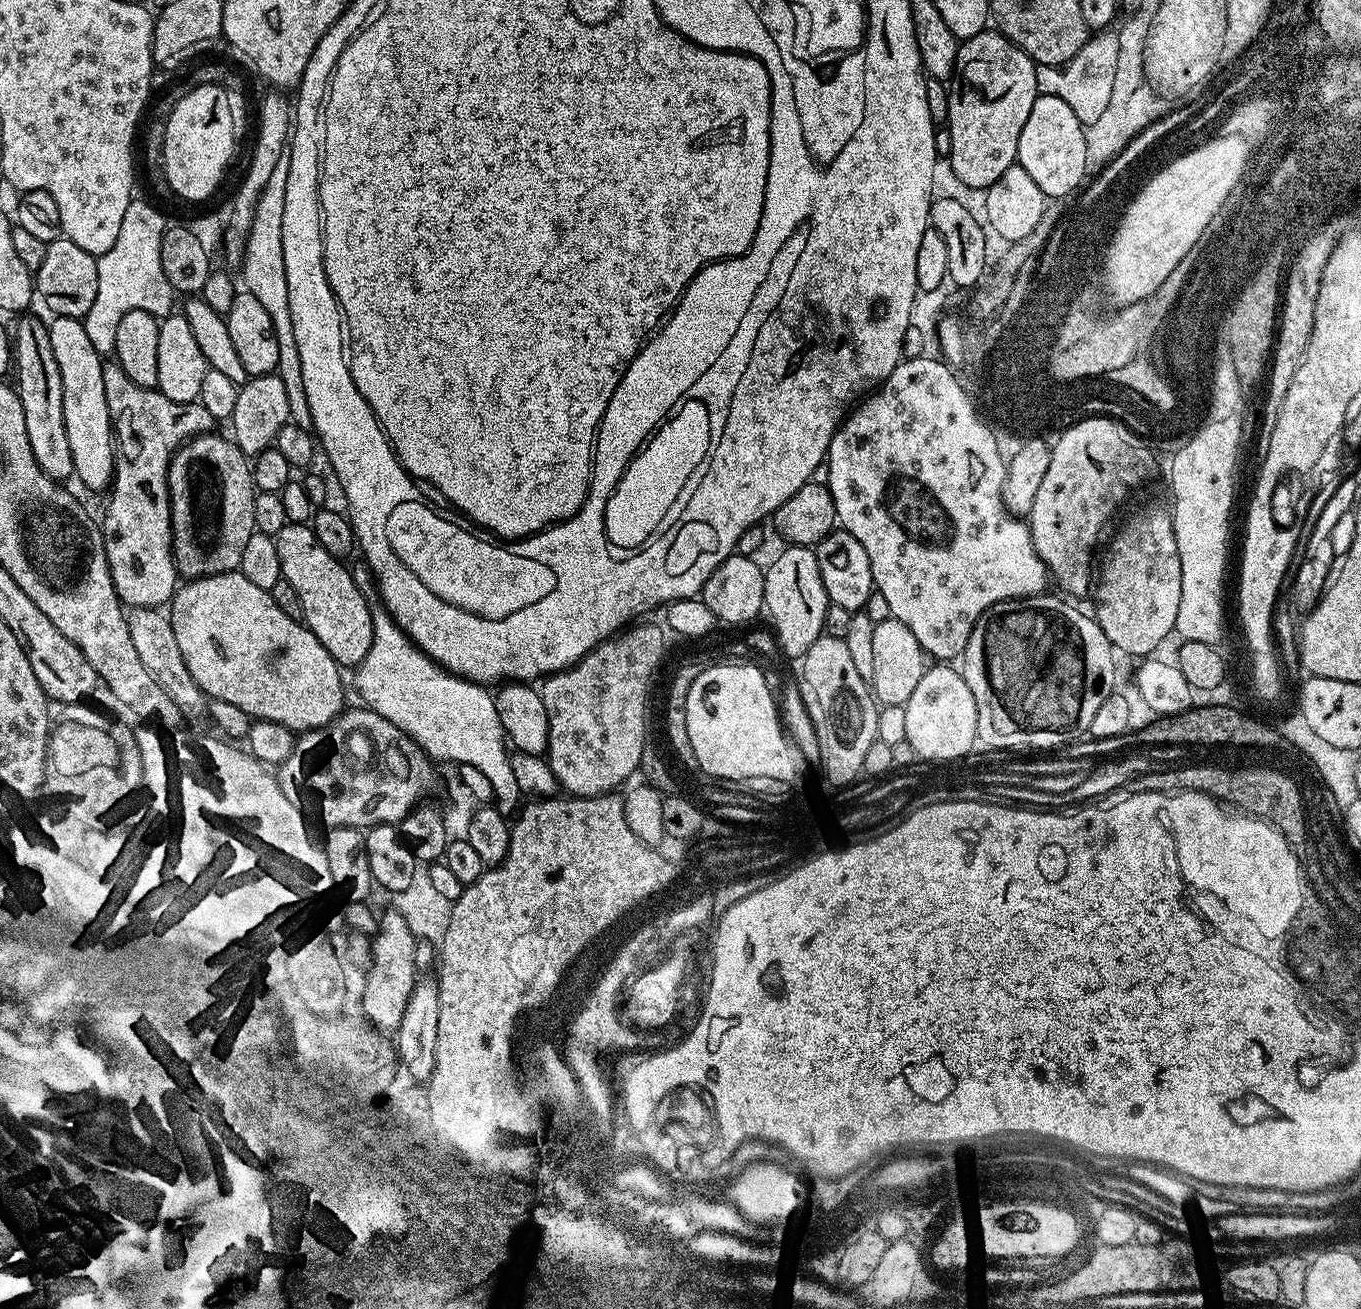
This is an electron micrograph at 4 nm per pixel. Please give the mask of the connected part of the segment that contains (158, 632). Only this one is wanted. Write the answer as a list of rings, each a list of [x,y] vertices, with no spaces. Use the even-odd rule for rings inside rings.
[[[132,608],[127,613],[128,629],[130,639],[134,642],[134,647],[138,650],[138,658],[146,665],[146,670],[154,674],[158,686],[162,686],[170,698],[180,708],[181,717],[185,719],[200,720],[208,716],[209,697],[190,678],[190,670],[186,670],[186,661],[182,659],[182,650],[178,650],[178,641],[174,639],[174,626],[167,615],[157,608]]]

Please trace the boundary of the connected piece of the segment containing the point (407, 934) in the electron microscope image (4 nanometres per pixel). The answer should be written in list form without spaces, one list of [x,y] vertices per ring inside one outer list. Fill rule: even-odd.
[[[388,910],[385,916],[379,917],[379,924],[375,935],[371,937],[370,945],[368,977],[364,980],[364,997],[360,1000],[361,1006],[364,1007],[362,1015],[377,1029],[395,1030],[402,1022],[406,1002],[418,979],[418,973],[416,973],[418,939],[411,932],[406,917],[395,910]]]

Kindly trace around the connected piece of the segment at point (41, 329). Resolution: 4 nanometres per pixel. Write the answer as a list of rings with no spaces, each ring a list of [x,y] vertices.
[[[24,314],[19,317],[20,320],[16,324],[16,332],[14,328],[14,376],[16,372],[16,380],[14,379],[15,387],[20,393],[20,401],[22,402],[22,414],[26,414],[26,434],[30,437],[30,448],[34,450],[34,458],[42,470],[52,480],[59,480],[61,482],[67,481],[67,476],[71,477],[74,472],[74,458],[70,454],[70,438],[66,438],[66,418],[62,410],[62,374],[58,374],[58,361],[54,358],[54,349],[50,347],[50,334],[48,333],[47,323],[42,319],[39,320],[36,316],[28,316]]]

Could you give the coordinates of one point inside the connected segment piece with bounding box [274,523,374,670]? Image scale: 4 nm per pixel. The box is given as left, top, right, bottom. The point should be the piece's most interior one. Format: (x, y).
(336, 610)

